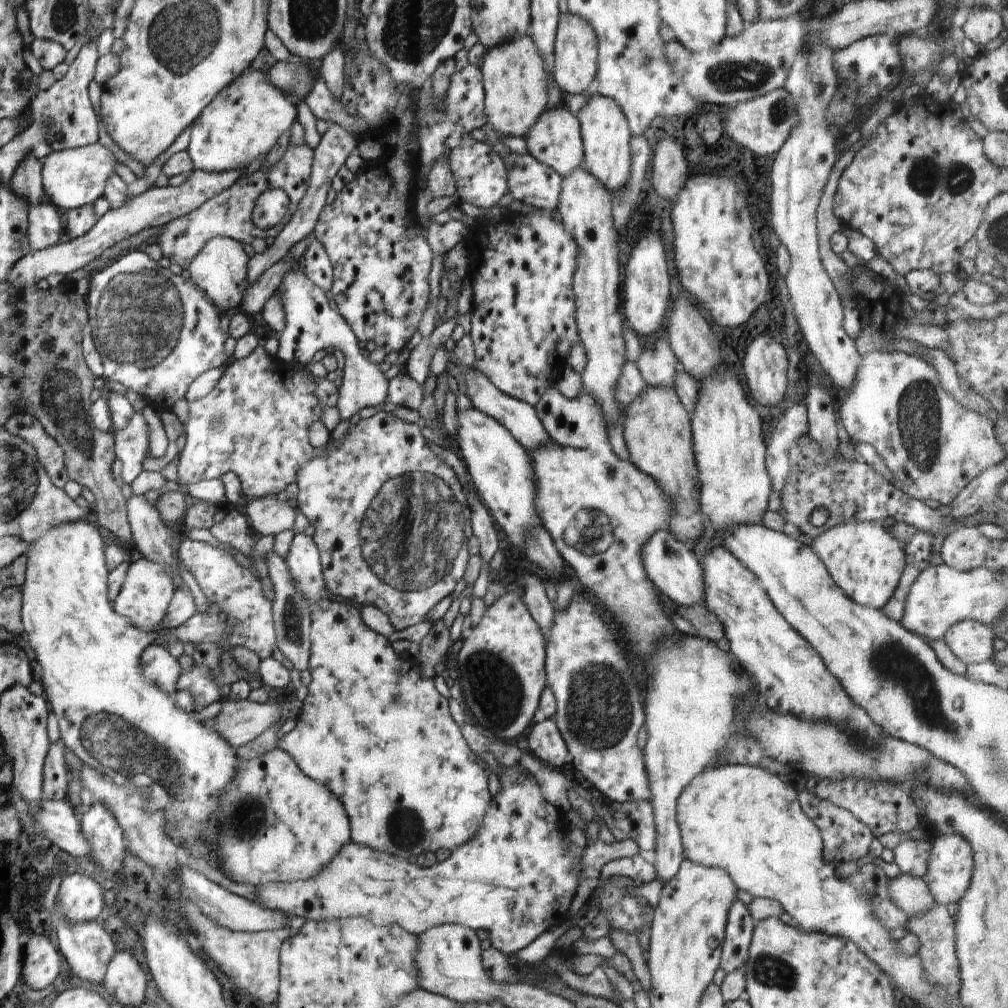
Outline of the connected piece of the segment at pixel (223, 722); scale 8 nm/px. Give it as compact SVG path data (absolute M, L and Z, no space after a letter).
M229 700L222 703L222 710L219 716L212 720L207 720L205 723L212 726L212 730L216 730L216 734L222 734L222 738L226 738L226 742L235 750L248 744L258 738L264 730L270 727L279 728L279 721L295 718L297 714L302 712L302 701L300 700L285 700L284 702L274 703L256 703L246 700Z

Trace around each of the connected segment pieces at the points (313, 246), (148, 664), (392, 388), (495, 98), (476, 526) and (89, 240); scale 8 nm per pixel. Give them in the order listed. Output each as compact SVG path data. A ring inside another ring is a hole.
M314 239L308 244L303 255L303 274L322 292L330 291L334 282L334 272L324 246Z
M152 644L144 650L143 670L147 679L159 684L160 690L172 694L176 692L176 682L183 669L179 660L174 658L166 647Z
M405 370L390 380L386 403L392 402L398 407L418 410L424 398L422 385L416 384Z
M520 36L488 49L479 68L486 92L487 122L500 136L524 138L548 107L548 72L532 38Z
M472 487L464 489L464 494L468 499L469 508L472 511L472 531L473 535L478 538L480 542L480 556L483 562L492 560L494 554L498 551L498 534L494 529L493 517L489 514L488 508L480 502L480 498L474 492Z
M195 170L188 176L190 180L182 186L164 188L150 187L140 196L132 197L128 206L118 210L109 209L104 216L94 224L90 231L81 238L63 240L55 246L46 248L25 256L8 274L8 283L16 288L24 289L36 285L52 273L67 275L84 268L89 262L99 258L106 249L110 249L129 236L140 234L145 229L164 227L176 218L180 218L202 206L204 202L214 198L220 192L226 191L244 174L243 170L228 170L222 174L206 174Z

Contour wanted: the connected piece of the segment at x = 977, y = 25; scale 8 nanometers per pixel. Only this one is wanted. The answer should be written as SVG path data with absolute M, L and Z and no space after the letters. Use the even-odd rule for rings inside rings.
M978 8L970 13L961 29L966 35L965 38L983 48L988 42L1000 36L1004 30L1004 23L998 10Z

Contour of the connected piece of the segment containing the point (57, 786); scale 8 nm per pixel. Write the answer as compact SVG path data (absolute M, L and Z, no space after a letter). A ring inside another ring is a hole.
M58 739L51 744L43 766L43 791L48 800L58 802L66 798L70 770L65 762L66 745Z

